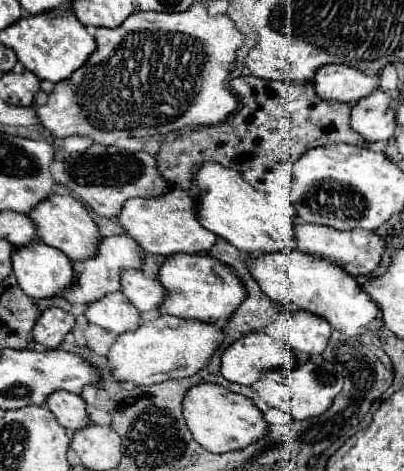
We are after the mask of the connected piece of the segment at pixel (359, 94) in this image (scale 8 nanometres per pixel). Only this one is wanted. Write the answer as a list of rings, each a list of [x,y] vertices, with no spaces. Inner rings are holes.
[[[326,64],[314,76],[316,94],[324,100],[356,104],[380,88],[378,76],[368,76],[356,68]]]

